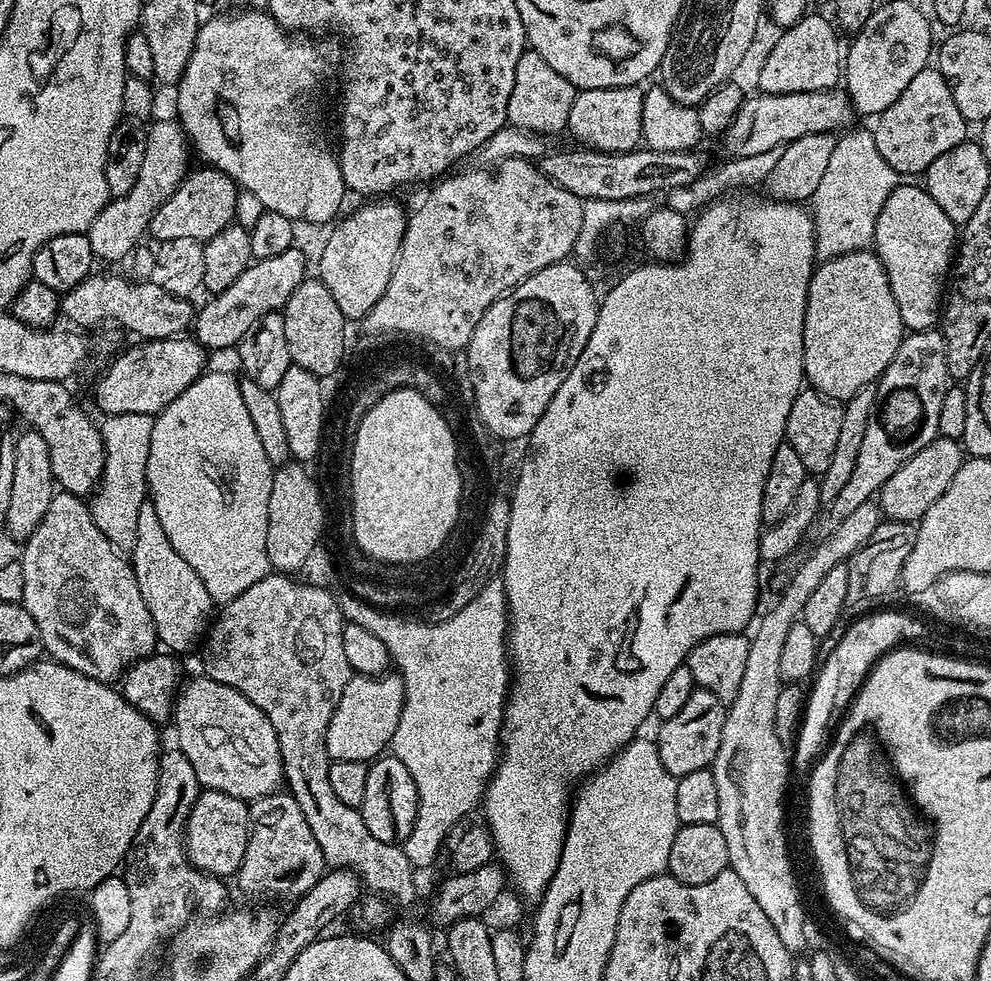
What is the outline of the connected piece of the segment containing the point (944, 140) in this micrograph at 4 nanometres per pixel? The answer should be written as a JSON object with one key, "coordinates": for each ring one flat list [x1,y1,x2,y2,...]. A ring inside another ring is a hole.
{"coordinates":[[927,66,915,74,898,100,877,115,874,122,876,128,872,137,878,146,878,154,882,154,896,172,908,178,915,177,912,176,915,172,927,172,934,158,946,154,946,150,954,150,954,146,969,139,970,125,962,118,946,78,935,66]]}

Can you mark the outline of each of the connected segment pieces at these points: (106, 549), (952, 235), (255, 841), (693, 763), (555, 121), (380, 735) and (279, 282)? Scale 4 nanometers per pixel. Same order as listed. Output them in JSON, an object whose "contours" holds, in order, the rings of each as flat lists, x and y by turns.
{"contours":[[[57,491,50,502,50,510,46,510,46,518,42,518,34,534,23,541,22,548,24,556,21,555,19,561,26,581,22,603,30,618,34,618,44,652,51,659,86,674,86,678,112,684,119,681,132,665,157,651,154,620,138,588,131,559,114,547,102,530,98,530,91,507,81,497]],[[902,182,886,198,886,206,882,206,882,214,878,214,876,223,876,239,874,251,886,270,886,278,890,282,890,294,894,294,894,302,898,302,898,314,902,314,902,322,908,332,930,332,941,323,942,301,946,296,946,281,954,264,954,249,958,244,957,225,946,218,942,206,930,198,928,189,916,182]],[[277,790,248,804,248,841,246,854,238,873,240,888,252,896,292,896,299,898,307,894,323,878,326,871,322,846,314,838,310,826,302,814,302,806,287,790]],[[696,688,686,701,686,706,682,706,674,718,663,721,659,725,660,733,655,733,656,749,662,758,662,766,666,766,666,770,670,770,670,774,677,778,694,774,694,770,708,768,718,754,727,713,725,701,710,694,710,690]],[[526,50,518,58,518,70,514,70,514,90,510,90,508,103,508,124,513,128,530,130,545,138,551,138,555,132,564,132,568,127,570,106,574,106,577,89,558,70,546,63,542,54]],[[353,674,350,682,346,682,346,690,342,690,342,702,338,702,338,710,334,710,334,718,330,718,330,730,326,730,326,750,329,757,332,760,362,760,365,762,377,759,391,745,394,730,398,730,398,718,402,714,403,705,404,679,399,674,383,676]],[[300,246,282,250,274,258,256,260,226,290,215,293,212,300,196,313,194,339,206,350,232,348,239,345,241,338,266,314,281,311,284,303,298,290,298,286,309,275,308,260]]]}

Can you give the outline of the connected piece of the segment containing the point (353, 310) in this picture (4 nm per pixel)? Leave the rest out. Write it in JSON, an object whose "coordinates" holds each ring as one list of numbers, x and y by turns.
{"coordinates":[[392,198,373,199,371,202,363,203,366,205,357,212,348,217,345,215,331,229,333,232,329,234,328,241,325,242,324,249,320,252,318,279,326,286,326,290,330,290,334,302,338,302,338,310,342,310,342,314,349,321,363,321,370,314,370,310,374,310,378,298,382,298,382,294,386,294,386,286,390,286,390,274,394,270,396,259,400,256,408,216,402,205,395,204,394,201,388,199]]}

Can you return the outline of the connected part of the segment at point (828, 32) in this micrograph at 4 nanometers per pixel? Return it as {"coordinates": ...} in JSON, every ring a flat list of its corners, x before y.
{"coordinates":[[809,14,804,16,800,21,797,22,794,26,783,29,779,33,780,37,772,44,772,49,768,52,768,57,760,64,760,73,757,74,756,80,760,83,758,86,760,92,769,92,770,94,798,94,799,92,827,92,829,90,835,89,837,85,841,83,842,80,842,46,840,50,840,40,836,37,837,29,834,27,833,21,827,20,824,16,815,16,815,14]]}

